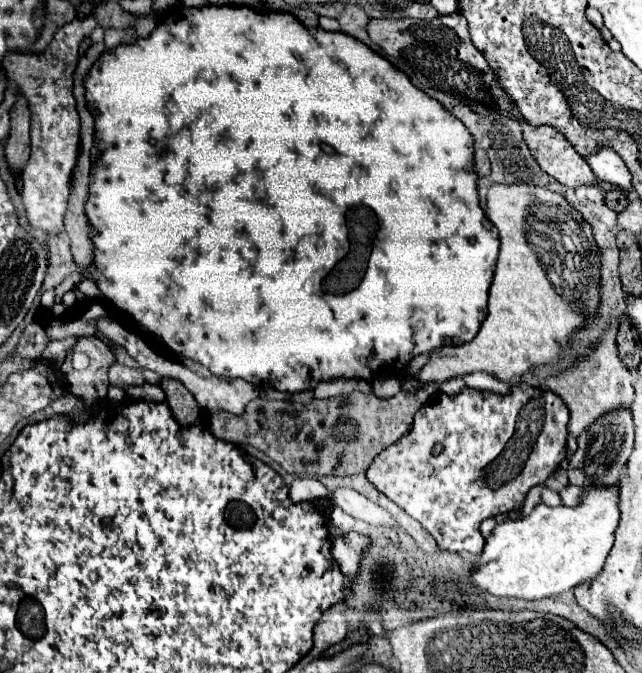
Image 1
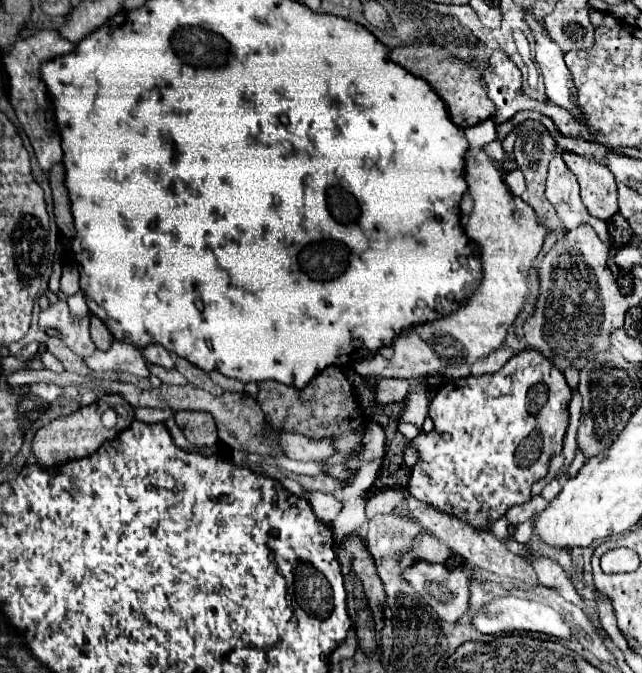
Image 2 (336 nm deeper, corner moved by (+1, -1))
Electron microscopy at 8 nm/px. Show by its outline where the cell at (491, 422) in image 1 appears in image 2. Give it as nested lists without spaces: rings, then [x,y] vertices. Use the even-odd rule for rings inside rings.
[[[525,349],[521,351],[519,355],[511,357],[497,373],[491,373],[491,375],[469,375],[465,379],[455,379],[455,381],[449,381],[445,387],[441,387],[437,391],[437,395],[433,397],[431,405],[429,405],[429,411],[433,413],[433,423],[435,423],[435,431],[433,433],[421,433],[419,437],[415,437],[411,441],[411,445],[415,445],[419,449],[419,455],[421,455],[421,461],[411,469],[411,477],[409,477],[409,485],[405,487],[405,493],[411,495],[411,497],[417,497],[425,503],[431,503],[435,505],[437,509],[441,511],[447,511],[447,513],[455,513],[457,517],[469,521],[471,525],[475,527],[485,527],[491,519],[499,519],[507,513],[507,509],[511,509],[513,505],[519,505],[519,503],[527,503],[531,499],[531,485],[533,481],[539,481],[547,475],[547,469],[549,469],[549,459],[551,455],[555,453],[561,453],[563,449],[563,437],[565,437],[565,431],[567,431],[567,425],[569,425],[569,401],[571,401],[571,389],[569,385],[565,383],[565,377],[563,373],[539,351],[535,349]],[[441,431],[449,433],[451,439],[449,441],[443,441],[441,437]]]

